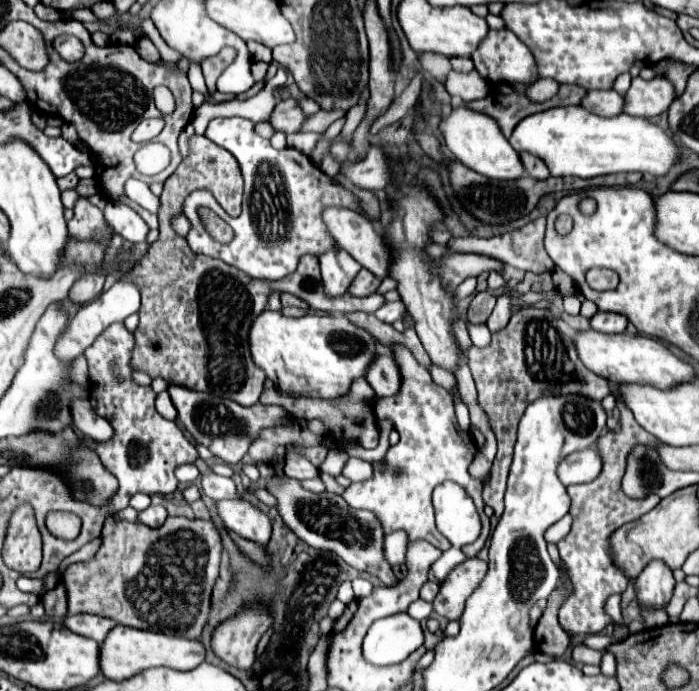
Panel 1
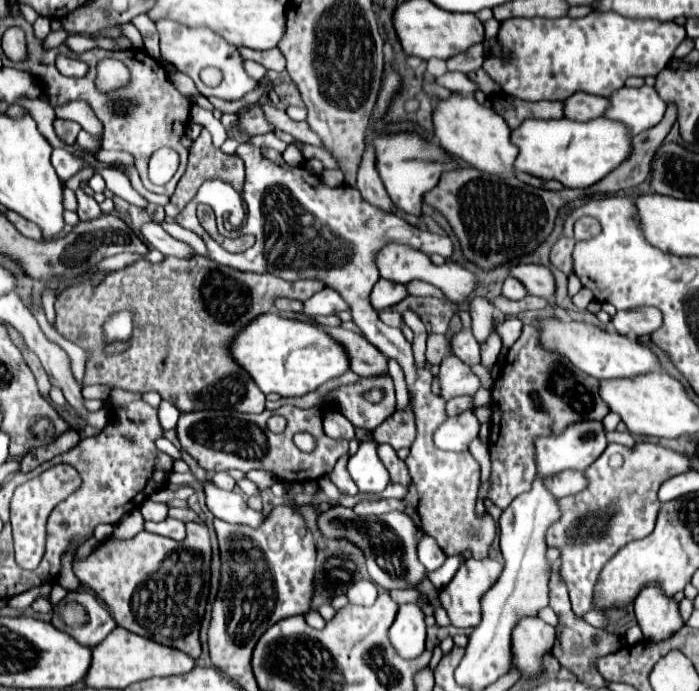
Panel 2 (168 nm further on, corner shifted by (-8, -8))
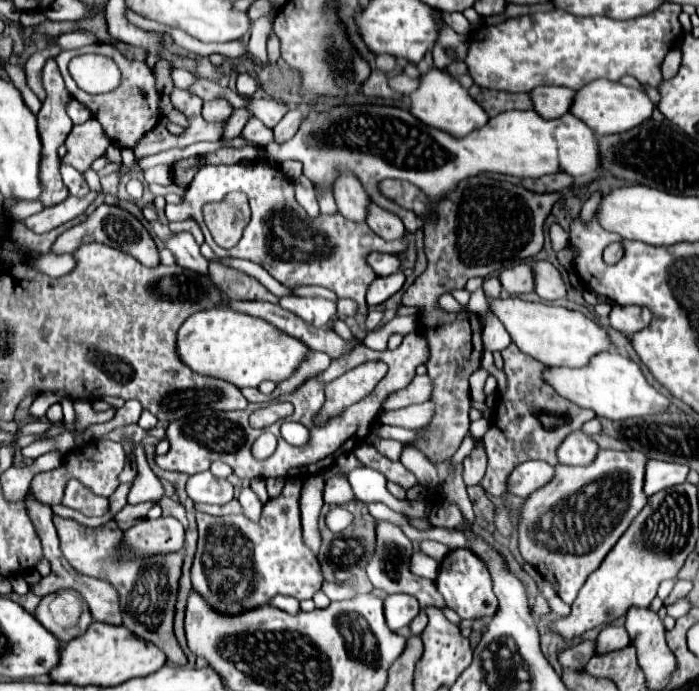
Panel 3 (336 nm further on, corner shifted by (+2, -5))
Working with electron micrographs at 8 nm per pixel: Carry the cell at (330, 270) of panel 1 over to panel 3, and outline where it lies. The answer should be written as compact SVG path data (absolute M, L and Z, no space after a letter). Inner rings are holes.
M282 297L280 307L292 311L314 327L324 327L336 315L336 303L314 297Z

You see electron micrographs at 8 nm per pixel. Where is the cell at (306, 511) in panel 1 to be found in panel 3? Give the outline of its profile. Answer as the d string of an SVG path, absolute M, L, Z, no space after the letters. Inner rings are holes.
M378 521L376 527L376 553L370 559L366 571L374 587L386 591L386 593L408 593L418 599L422 607L438 607L444 609L446 603L438 589L434 587L434 581L422 579L410 573L410 557L412 557L412 541L400 531L400 527L388 523L388 521Z

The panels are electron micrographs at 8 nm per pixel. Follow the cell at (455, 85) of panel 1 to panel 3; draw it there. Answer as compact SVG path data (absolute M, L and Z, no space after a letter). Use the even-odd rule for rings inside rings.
M662 3L658 11L652 11L650 15L642 15L638 19L630 21L616 21L610 17L576 17L568 15L564 11L548 11L548 13L534 13L524 15L518 19L506 19L498 25L482 25L468 37L468 55L466 55L466 67L470 77L476 85L484 89L496 89L496 91L510 91L510 93L530 93L534 87L540 85L562 85L578 91L586 83L594 79L610 79L620 81L624 75L636 77L642 85L660 87L662 85L662 73L660 65L666 57L666 53L674 47L674 41L682 39L682 25L678 21L682 7L678 3Z

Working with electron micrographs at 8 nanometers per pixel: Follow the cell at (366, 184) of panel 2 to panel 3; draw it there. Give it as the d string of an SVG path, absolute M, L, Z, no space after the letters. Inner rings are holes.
M370 205L370 211L368 211L368 219L366 219L368 227L382 239L386 241L396 241L396 239L402 239L406 229L402 225L402 221L396 217L396 215L390 215L388 211L382 211L374 205Z

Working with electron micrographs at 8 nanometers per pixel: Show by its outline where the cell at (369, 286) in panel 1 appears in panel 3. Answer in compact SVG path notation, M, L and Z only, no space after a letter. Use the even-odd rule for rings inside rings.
M396 273L396 275L386 275L386 277L376 277L374 283L370 285L368 293L366 293L366 303L372 305L380 305L384 303L388 297L392 297L396 291L400 291L404 285L404 273Z

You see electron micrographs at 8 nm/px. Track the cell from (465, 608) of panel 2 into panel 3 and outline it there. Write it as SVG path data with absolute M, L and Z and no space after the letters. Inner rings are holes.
M454 549L444 557L444 561L440 563L436 587L446 599L446 605L454 609L462 619L472 619L472 617L490 619L498 609L498 599L492 591L490 573L486 565L470 549Z

